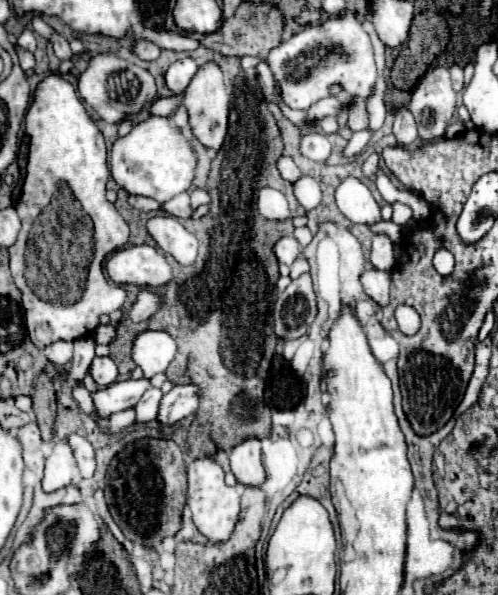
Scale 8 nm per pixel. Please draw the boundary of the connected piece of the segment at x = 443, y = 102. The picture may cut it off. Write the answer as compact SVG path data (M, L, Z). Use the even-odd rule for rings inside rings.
M434 67L418 79L410 111L418 123L418 133L424 141L432 141L444 135L454 111L456 111L456 91L452 89L450 73L446 67Z

